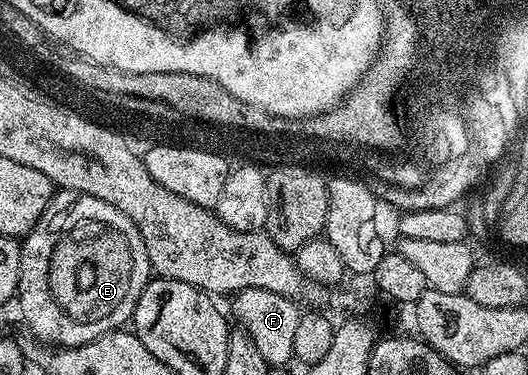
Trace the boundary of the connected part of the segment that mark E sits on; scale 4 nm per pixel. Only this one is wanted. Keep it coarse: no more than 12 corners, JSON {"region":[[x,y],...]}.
{"region":[[55,191],[21,241],[39,341],[121,329],[152,279],[116,206]]}

